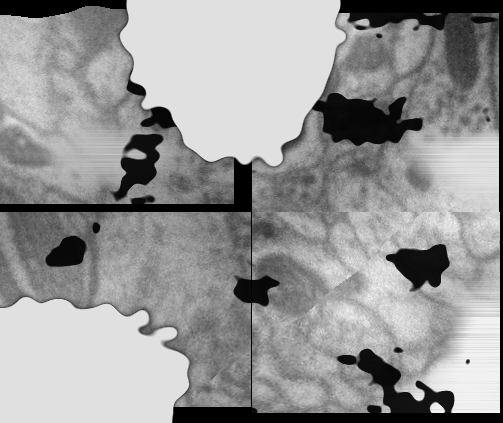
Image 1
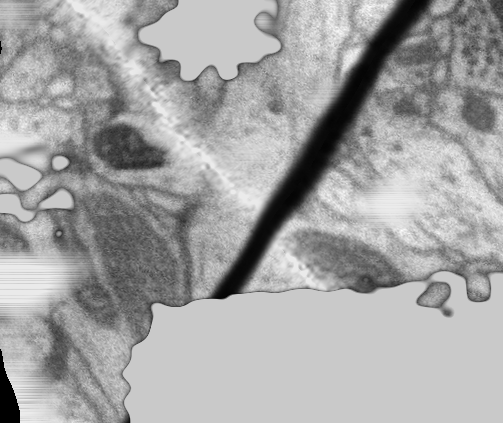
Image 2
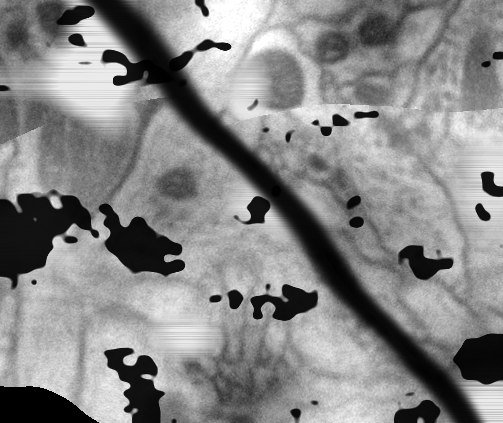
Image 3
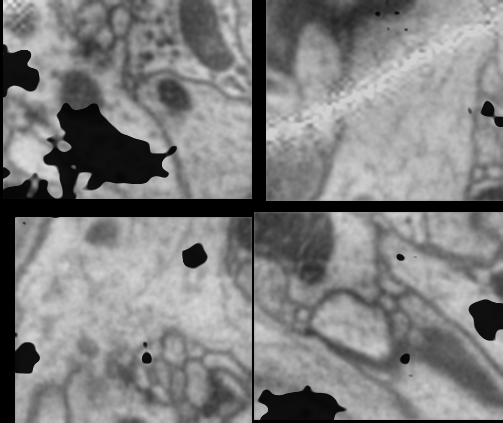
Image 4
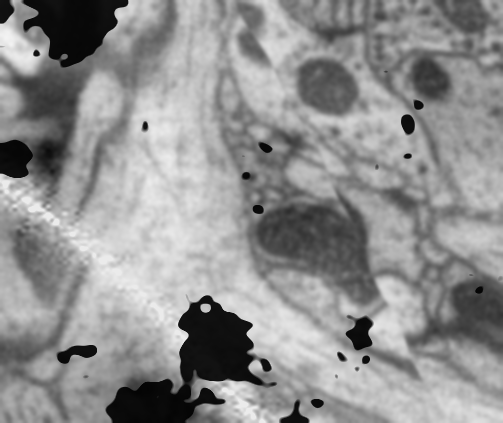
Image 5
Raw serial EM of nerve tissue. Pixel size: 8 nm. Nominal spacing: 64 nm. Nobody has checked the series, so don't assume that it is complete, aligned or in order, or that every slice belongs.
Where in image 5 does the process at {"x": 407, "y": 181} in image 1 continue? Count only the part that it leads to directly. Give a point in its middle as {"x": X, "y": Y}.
{"x": 473, "y": 115}

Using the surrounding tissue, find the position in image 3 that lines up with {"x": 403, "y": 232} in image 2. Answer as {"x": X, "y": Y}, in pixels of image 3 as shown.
{"x": 359, "y": 241}

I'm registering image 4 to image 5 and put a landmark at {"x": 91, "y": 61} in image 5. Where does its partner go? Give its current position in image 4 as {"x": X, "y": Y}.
{"x": 300, "y": 36}

